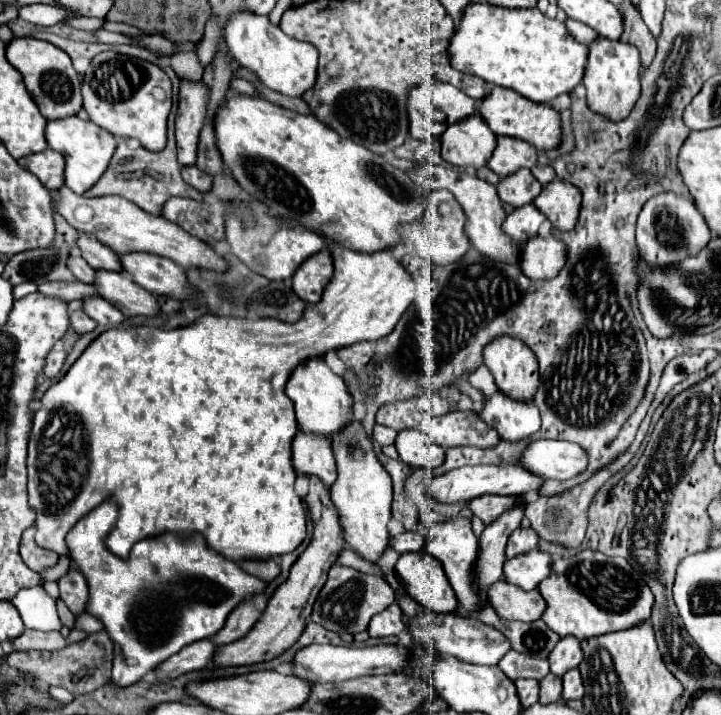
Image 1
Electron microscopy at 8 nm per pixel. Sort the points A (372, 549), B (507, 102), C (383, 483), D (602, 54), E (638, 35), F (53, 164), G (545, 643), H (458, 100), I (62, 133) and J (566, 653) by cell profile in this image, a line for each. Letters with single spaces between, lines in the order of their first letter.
A C
B
D
E
F
G
H
I
J

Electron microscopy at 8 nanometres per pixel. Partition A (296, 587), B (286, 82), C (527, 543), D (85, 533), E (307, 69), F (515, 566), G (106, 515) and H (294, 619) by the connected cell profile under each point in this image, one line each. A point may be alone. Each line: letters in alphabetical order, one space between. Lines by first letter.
A H
B E
C
D G
F

